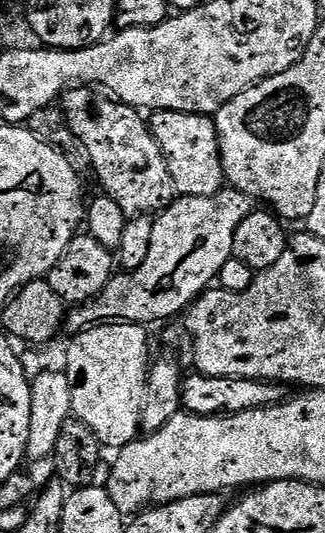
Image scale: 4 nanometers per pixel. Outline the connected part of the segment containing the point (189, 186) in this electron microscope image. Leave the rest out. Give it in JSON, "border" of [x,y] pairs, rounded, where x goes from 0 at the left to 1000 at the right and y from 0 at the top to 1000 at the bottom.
{"border":[[[480,208],[462,218],[465,255],[483,265],[526,326],[526,347],[554,368],[665,366],[692,351],[686,298],[674,293],[674,251],[646,216],[597,216],[588,208]]]}

